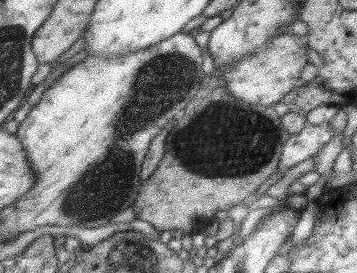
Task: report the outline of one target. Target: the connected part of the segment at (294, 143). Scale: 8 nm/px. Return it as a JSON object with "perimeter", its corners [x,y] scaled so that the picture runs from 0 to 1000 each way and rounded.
{"perimeter":[[[857,447],[849,473],[838,487],[812,495],[790,535],[770,630],[787,645],[796,641],[796,630],[815,608],[882,564],[933,502],[933,491],[922,451],[880,465],[871,451]]]}

